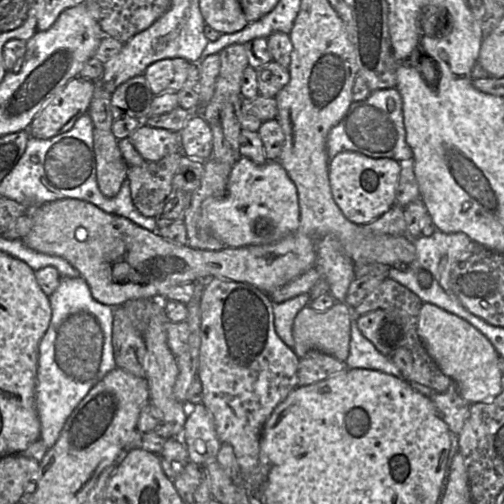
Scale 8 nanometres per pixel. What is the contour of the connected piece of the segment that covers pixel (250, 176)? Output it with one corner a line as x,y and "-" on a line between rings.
239,156
232,165
226,195
207,198
201,205
203,227
225,247
272,244
296,231
300,209
295,184
278,161
256,164

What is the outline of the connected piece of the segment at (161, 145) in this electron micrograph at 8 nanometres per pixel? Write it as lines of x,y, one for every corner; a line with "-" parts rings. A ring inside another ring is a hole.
143,122
128,138
147,162
157,162
168,154
181,151
178,133
150,127

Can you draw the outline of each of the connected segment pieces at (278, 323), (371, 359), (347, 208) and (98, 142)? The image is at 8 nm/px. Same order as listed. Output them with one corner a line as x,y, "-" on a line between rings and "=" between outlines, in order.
302,293
281,303
273,303
274,327
280,339
293,350
292,327
297,313
309,304
309,294
=
349,306
351,322
351,338
349,355
345,360
347,368
363,368
377,370
395,377
401,376
400,370
391,359
380,353
375,346
365,338
357,327
357,314
=
343,151
329,161
328,180
334,202
350,222
368,224
395,205
400,164
391,158
371,158
358,152
=
93,129
93,144
99,190
106,198
113,198
127,179
128,166
111,131

